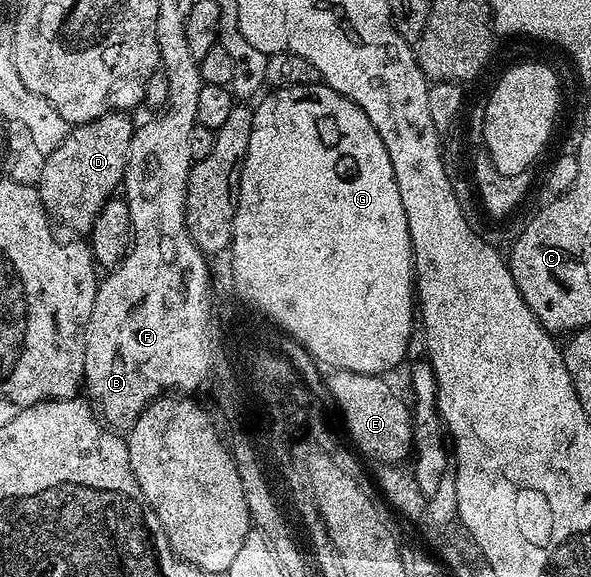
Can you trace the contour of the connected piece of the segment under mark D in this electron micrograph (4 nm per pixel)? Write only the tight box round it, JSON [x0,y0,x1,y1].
[36,111,136,192]

